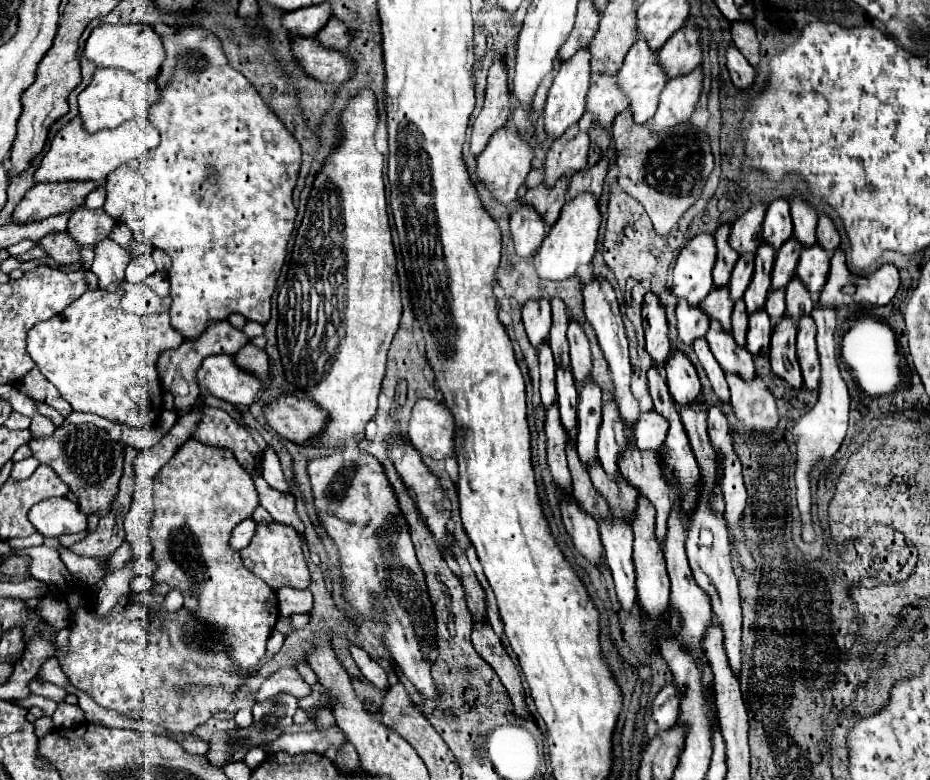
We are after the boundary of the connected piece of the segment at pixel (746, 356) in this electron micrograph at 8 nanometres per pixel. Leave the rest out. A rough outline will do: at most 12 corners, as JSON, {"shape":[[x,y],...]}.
{"shape":[[711,322],[705,340],[725,372],[755,378],[753,356]]}

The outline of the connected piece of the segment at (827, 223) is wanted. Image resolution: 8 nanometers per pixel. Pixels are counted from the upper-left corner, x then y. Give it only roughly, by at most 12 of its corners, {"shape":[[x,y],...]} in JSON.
{"shape":[[827,216],[817,222],[817,244],[839,248],[839,234]]}

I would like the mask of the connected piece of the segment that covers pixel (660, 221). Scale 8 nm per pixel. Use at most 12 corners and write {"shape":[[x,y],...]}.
{"shape":[[627,110],[611,142],[621,190],[659,236],[713,170],[705,132],[651,136]]}

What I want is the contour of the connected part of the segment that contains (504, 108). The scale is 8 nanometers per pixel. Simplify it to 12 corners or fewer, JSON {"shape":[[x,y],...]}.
{"shape":[[495,58],[483,110],[471,128],[473,156],[507,124],[511,94],[507,70]]}

